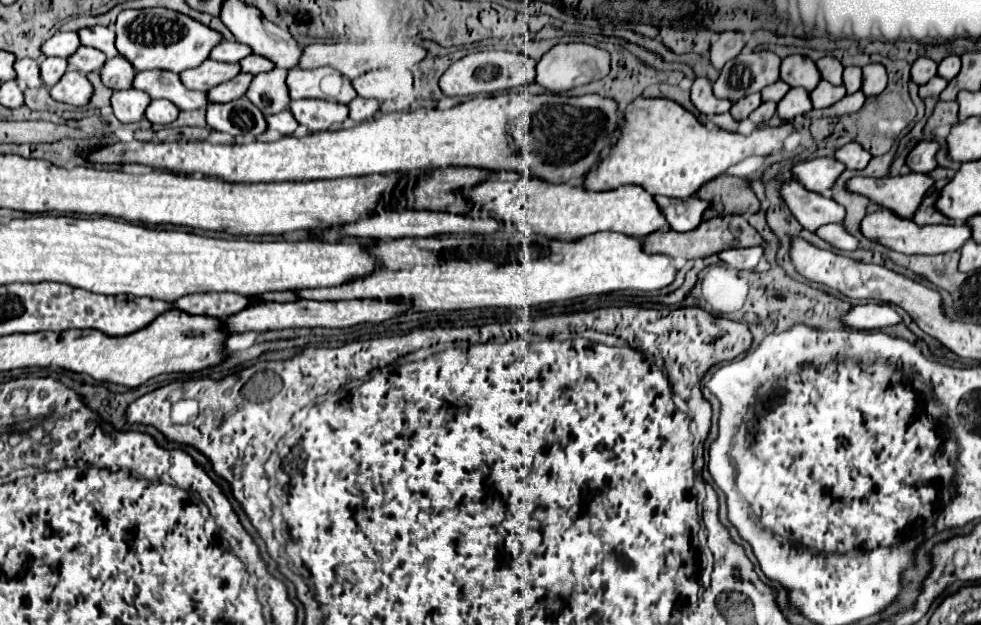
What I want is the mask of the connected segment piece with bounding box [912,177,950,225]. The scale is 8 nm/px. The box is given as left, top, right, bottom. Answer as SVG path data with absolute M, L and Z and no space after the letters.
M948 177L942 179L942 181L938 181L934 193L930 193L930 195L922 201L920 209L918 209L916 215L912 217L918 225L928 225L928 223L948 223L948 221L950 221L948 217L944 217L944 215L936 209L936 201L938 201L938 197L940 197L940 189L942 189L946 183L948 183Z

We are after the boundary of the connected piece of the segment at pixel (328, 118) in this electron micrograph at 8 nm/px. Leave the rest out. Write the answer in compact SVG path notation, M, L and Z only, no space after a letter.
M298 99L290 103L290 111L296 117L296 121L308 131L328 131L344 123L348 117L348 107L334 103L334 101L322 101L322 99Z

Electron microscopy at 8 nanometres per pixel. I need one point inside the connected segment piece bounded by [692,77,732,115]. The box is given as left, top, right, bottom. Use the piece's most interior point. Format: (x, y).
(702, 95)

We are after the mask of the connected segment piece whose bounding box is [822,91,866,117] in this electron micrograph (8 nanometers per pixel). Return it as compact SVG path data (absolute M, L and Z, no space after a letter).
M862 91L846 95L844 99L840 99L836 105L830 105L828 109L822 109L824 117L836 117L836 115L848 115L848 113L856 113L862 109L866 97Z

